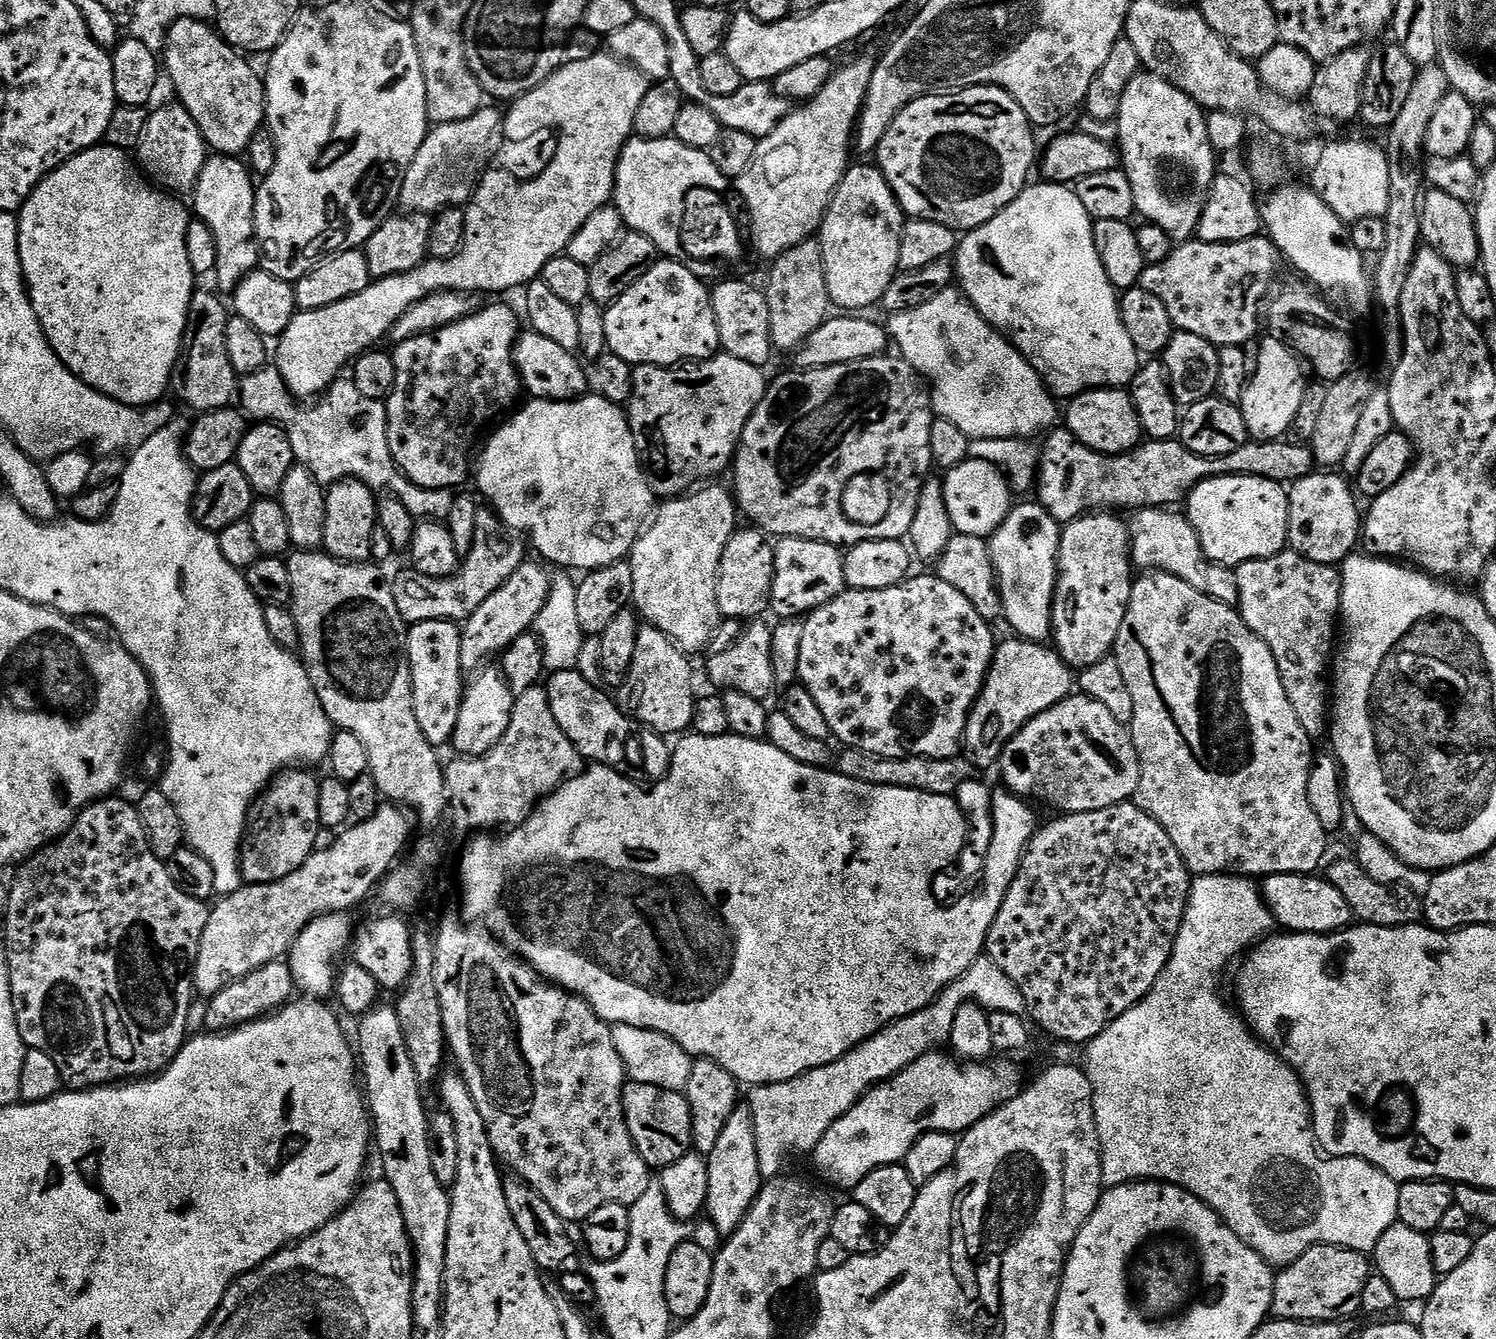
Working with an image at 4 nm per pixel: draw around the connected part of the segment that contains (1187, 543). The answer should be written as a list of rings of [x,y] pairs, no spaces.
[[[1141,508],[1128,524],[1130,559],[1137,569],[1174,574],[1194,590],[1231,608],[1238,605],[1238,578],[1231,567],[1215,564],[1202,550],[1198,534],[1187,515],[1168,508]]]

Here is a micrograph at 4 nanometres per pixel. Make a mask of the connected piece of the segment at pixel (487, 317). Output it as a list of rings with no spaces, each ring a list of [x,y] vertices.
[[[488,304],[485,308],[483,305],[450,326],[442,326],[395,345],[392,352],[396,371],[394,390],[386,401],[388,445],[396,467],[411,484],[417,484],[419,488],[456,490],[467,476],[469,479],[477,447],[476,432],[517,407],[520,392],[522,396],[522,381],[516,368],[516,341],[522,335],[522,320],[518,312],[517,316],[508,304]]]

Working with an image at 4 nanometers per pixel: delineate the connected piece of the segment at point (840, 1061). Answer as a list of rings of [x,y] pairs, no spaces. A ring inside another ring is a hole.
[[[982,954],[970,966],[961,980],[954,981],[941,992],[939,998],[922,1010],[906,1018],[887,1024],[878,1034],[866,1038],[854,1050],[842,1054],[826,1066],[818,1066],[806,1074],[781,1084],[761,1084],[751,1089],[752,1097],[746,1100],[754,1118],[754,1134],[758,1146],[758,1166],[764,1178],[781,1175],[788,1156],[795,1152],[815,1153],[822,1134],[842,1118],[861,1100],[871,1088],[897,1076],[910,1062],[922,1058],[928,1052],[935,1052],[952,1039],[954,1014],[963,1004],[975,1002],[988,1012],[1005,1012],[1024,1016],[1026,1009],[1018,986],[1002,974],[1002,970],[987,954]]]

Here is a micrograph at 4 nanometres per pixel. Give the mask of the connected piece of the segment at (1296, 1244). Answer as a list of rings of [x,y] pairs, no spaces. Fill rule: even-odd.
[[[1221,874],[1219,876],[1196,876],[1192,882],[1192,889],[1188,895],[1188,905],[1186,906],[1186,914],[1184,921],[1180,927],[1180,933],[1176,939],[1176,945],[1172,951],[1170,962],[1162,970],[1162,974],[1158,978],[1158,982],[1154,982],[1154,986],[1150,990],[1150,994],[1146,994],[1146,998],[1142,998],[1130,1010],[1126,1010],[1126,1014],[1122,1014],[1110,1026],[1106,1026],[1102,1030],[1102,1034],[1098,1034],[1092,1040],[1088,1041],[1086,1051],[1088,1053],[1084,1056],[1082,1067],[1087,1072],[1088,1077],[1092,1080],[1092,1109],[1094,1110],[1094,1118],[1096,1119],[1096,1129],[1098,1130],[1098,1138],[1100,1139],[1100,1161],[1102,1162],[1102,1178],[1108,1188],[1117,1188],[1120,1184],[1130,1184],[1133,1182],[1163,1182],[1166,1184],[1173,1184],[1182,1190],[1186,1190],[1190,1194],[1194,1194],[1194,1198],[1198,1198],[1208,1208],[1213,1208],[1227,1224],[1230,1230],[1234,1230],[1234,1234],[1238,1234],[1238,1238],[1242,1238],[1242,1242],[1246,1242],[1246,1246],[1250,1246],[1254,1251],[1260,1255],[1264,1260],[1268,1261],[1273,1266],[1283,1266],[1285,1264],[1292,1264],[1300,1257],[1306,1250],[1313,1248],[1315,1244],[1333,1244],[1339,1248],[1353,1248],[1356,1252],[1363,1252],[1365,1254],[1371,1253],[1375,1249],[1378,1238],[1382,1238],[1382,1234],[1386,1234],[1386,1230],[1390,1230],[1390,1226],[1397,1223],[1398,1220],[1398,1194],[1400,1193],[1400,1184],[1392,1180],[1382,1170],[1378,1170],[1370,1162],[1360,1160],[1358,1158],[1350,1158],[1349,1156],[1327,1156],[1318,1151],[1316,1143],[1316,1132],[1312,1129],[1312,1108],[1308,1104],[1308,1095],[1304,1093],[1304,1083],[1297,1075],[1295,1068],[1284,1061],[1280,1053],[1273,1052],[1263,1040],[1257,1038],[1248,1021],[1240,1015],[1235,1007],[1227,1008],[1224,1005],[1224,1000],[1220,997],[1220,975],[1224,972],[1224,967],[1231,962],[1232,959],[1243,957],[1257,942],[1265,939],[1273,931],[1274,921],[1272,918],[1272,911],[1268,909],[1267,904],[1264,903],[1264,898],[1259,887],[1256,888],[1251,879],[1243,876],[1230,876]]]

